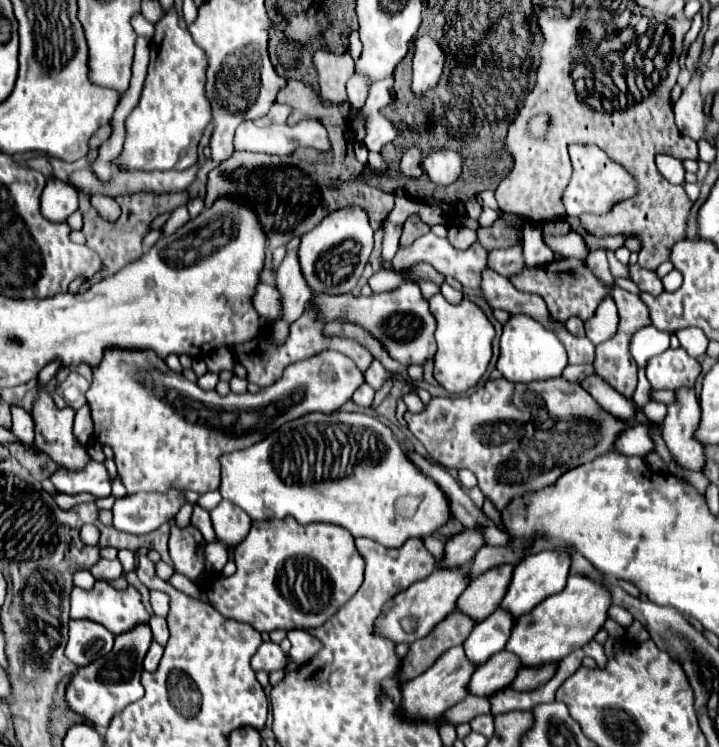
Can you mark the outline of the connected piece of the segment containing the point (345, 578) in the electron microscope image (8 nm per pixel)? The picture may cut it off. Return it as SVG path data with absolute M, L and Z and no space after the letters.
M293 517L255 521L249 535L241 545L237 545L235 555L237 573L225 579L225 585L215 585L209 589L207 597L211 605L225 617L237 623L247 623L259 633L283 629L317 629L329 621L361 587L365 559L355 547L355 539L347 529L329 523L309 523L301 525Z

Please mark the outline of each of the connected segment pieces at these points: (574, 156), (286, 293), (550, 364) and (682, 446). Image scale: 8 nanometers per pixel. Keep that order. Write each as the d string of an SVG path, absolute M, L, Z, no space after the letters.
M570 144L568 146L571 165L573 165L573 177L569 181L564 194L563 205L569 217L579 217L583 213L595 213L603 215L607 213L615 203L623 201L625 197L631 197L635 193L635 181L621 169L617 163L609 161L609 157L592 144Z
M289 251L283 259L283 263L277 269L277 291L281 295L281 319L287 323L293 323L301 317L305 311L311 289L305 285L305 279L301 277L301 267L297 261L297 251Z
M513 315L503 325L501 335L501 355L497 361L497 369L503 373L505 379L513 383L531 383L539 379L551 379L561 377L563 369L567 367L567 353L563 345L557 341L553 333L549 333L545 327L541 327L537 321L525 315Z
M693 387L677 389L675 401L667 405L667 417L661 425L661 435L671 449L675 461L687 469L703 469L703 447L693 441L699 421L699 401Z

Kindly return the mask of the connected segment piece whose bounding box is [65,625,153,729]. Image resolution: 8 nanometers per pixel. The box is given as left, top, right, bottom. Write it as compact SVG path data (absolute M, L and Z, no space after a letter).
M139 625L137 629L133 629L133 633L123 633L121 637L117 637L111 655L105 655L103 659L97 659L91 665L79 667L65 691L65 703L69 711L77 713L79 717L97 725L99 729L105 729L113 715L117 715L129 703L141 699L143 697L143 685L139 681L143 671L141 663L151 641L153 637L149 625Z

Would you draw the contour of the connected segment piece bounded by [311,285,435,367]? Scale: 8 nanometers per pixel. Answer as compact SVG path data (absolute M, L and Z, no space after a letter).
M401 285L389 293L373 293L371 297L351 295L351 293L347 295L313 293L311 307L317 313L317 321L321 321L323 325L329 325L333 321L343 321L363 327L375 339L381 341L381 345L395 361L399 361L405 367L415 363L423 365L435 355L435 341L433 341L435 321L429 313L427 301L419 291L419 285Z

